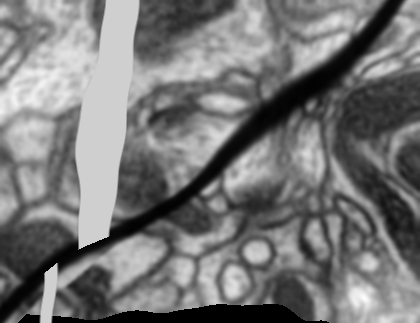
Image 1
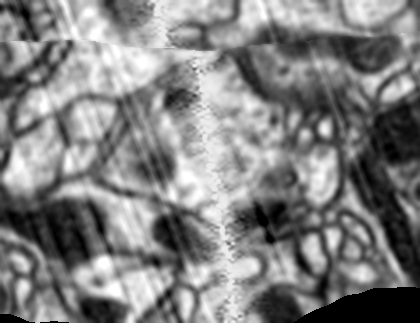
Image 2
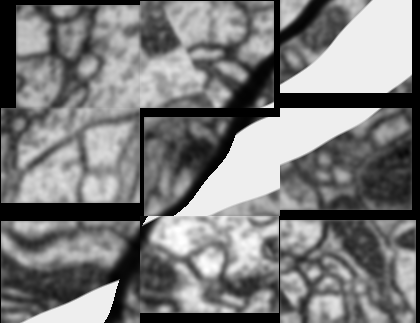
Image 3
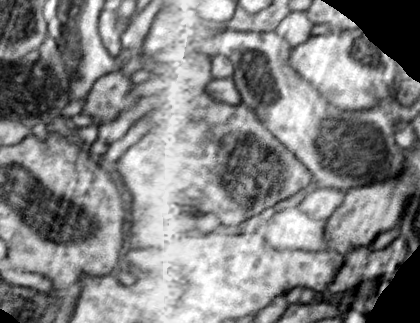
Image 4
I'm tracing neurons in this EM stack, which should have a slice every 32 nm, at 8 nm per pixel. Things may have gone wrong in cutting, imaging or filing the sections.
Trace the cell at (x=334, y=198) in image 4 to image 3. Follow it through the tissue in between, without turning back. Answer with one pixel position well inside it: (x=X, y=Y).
(x=98, y=191)

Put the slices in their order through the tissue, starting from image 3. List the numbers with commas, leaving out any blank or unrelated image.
3, 2, 1, 4

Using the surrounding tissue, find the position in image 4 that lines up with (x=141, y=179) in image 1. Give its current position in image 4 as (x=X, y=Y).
(x=248, y=169)

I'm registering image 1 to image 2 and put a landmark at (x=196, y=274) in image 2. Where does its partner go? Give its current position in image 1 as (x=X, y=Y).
(x=193, y=243)

